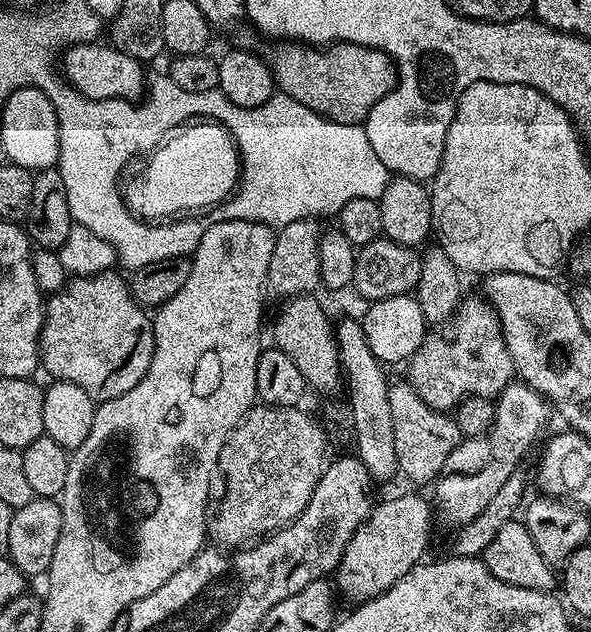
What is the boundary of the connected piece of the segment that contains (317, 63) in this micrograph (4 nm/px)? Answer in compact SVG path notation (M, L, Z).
M337 42L329 48L303 43L278 43L268 56L274 84L281 92L295 97L304 107L316 111L329 121L345 125L362 125L370 112L378 109L380 99L395 88L398 71L389 55L380 49Z

